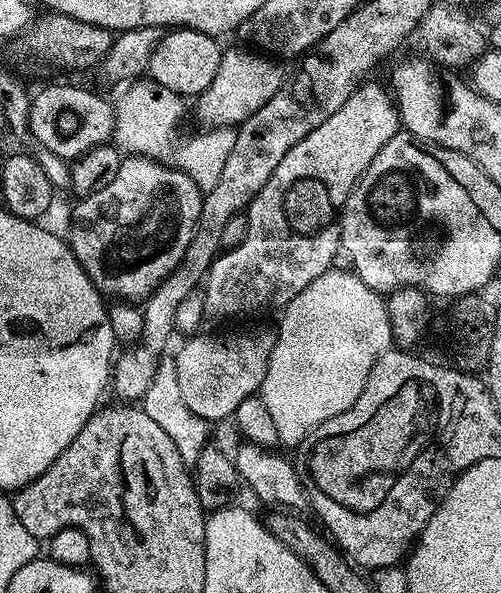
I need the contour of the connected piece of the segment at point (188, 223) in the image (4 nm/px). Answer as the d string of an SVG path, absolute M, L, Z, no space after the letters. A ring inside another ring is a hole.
M146 157L123 158L120 173L116 173L112 185L104 185L104 189L77 200L68 234L70 250L94 286L103 296L118 295L114 297L122 301L149 297L179 267L188 245L194 240L204 194L185 171L142 158Z

